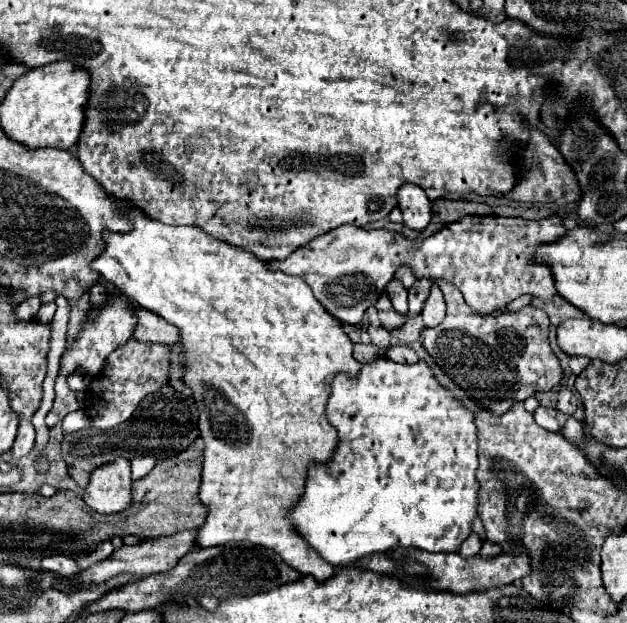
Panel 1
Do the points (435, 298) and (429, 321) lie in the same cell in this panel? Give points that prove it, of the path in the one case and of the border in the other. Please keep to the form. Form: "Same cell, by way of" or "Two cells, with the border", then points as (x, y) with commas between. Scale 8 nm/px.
Same cell, by way of (430, 310)

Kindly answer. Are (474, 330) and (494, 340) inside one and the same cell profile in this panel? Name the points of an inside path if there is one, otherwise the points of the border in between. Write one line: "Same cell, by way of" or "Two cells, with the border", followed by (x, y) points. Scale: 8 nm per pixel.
Same cell, by way of (484, 337)

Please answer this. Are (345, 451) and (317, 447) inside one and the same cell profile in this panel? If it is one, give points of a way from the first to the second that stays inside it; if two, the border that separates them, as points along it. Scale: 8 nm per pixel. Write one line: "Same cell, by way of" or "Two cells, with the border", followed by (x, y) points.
Two cells, with the border (298, 498), (303, 493), (308, 467), (315, 462), (329, 461), (337, 445), (337, 431), (328, 423), (325, 414), (330, 394)

